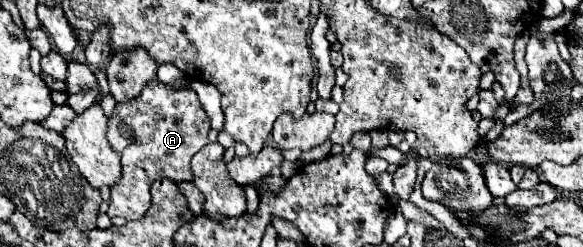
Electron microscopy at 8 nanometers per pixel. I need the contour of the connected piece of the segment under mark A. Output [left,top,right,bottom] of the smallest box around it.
[108,80,208,220]

